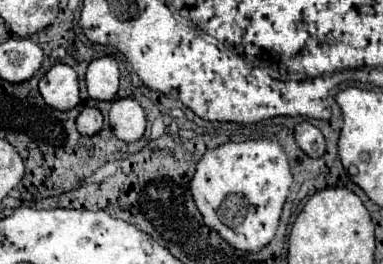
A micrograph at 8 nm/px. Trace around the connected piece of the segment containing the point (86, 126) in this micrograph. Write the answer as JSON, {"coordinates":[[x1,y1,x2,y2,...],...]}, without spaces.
{"coordinates":[[86,107,76,119,76,127,82,135,96,135,102,129,102,113,96,107]]}

